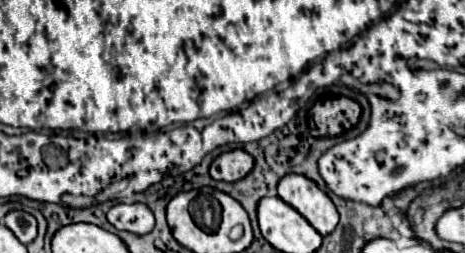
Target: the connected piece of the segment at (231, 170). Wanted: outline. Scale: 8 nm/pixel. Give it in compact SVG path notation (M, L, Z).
M231 150L213 160L209 172L211 178L223 182L237 182L245 178L255 166L255 160L245 150Z

